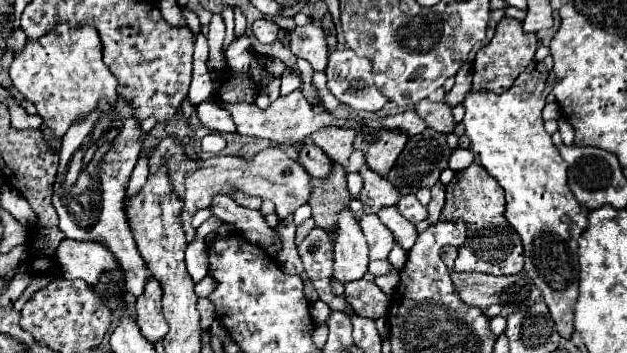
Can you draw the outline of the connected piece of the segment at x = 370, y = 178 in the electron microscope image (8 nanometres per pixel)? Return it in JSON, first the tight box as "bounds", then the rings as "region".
{"bounds":[359,166,401,214],"region":[[[361,166],[359,174],[361,174],[363,182],[365,182],[363,190],[359,194],[359,200],[363,202],[367,214],[375,214],[379,208],[395,206],[395,202],[399,202],[401,194],[383,176],[375,174],[367,166]]]}

